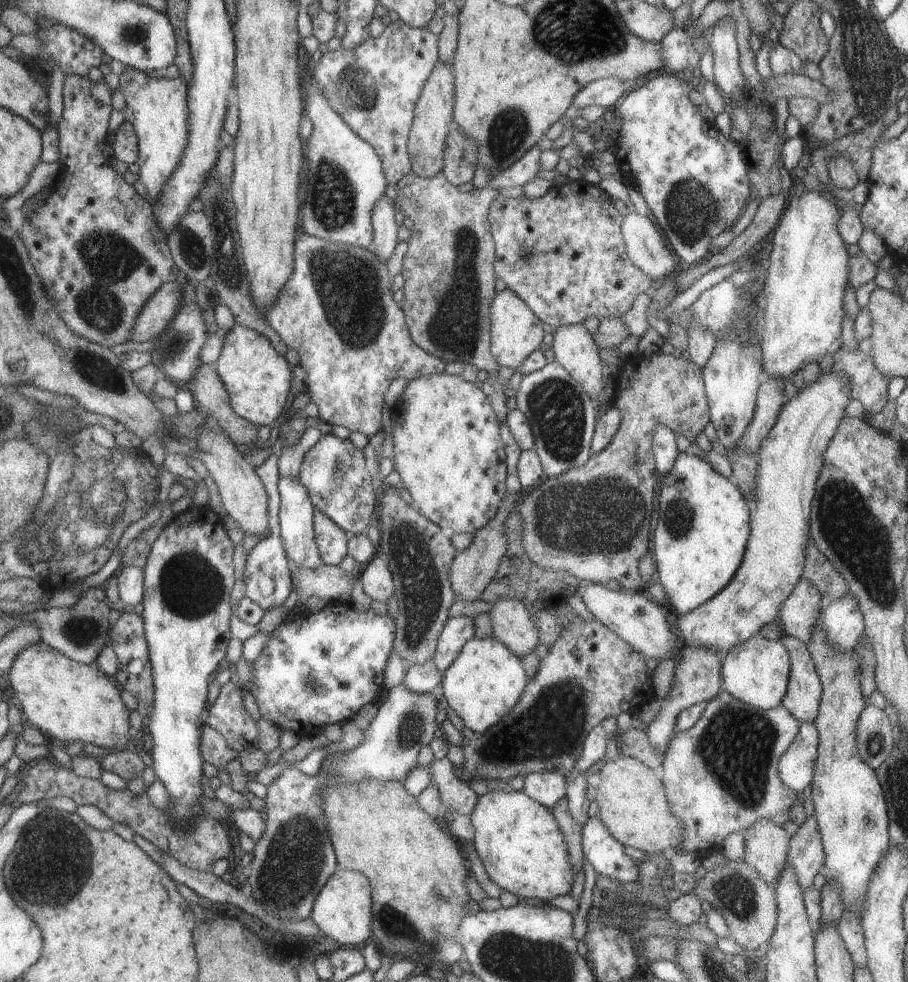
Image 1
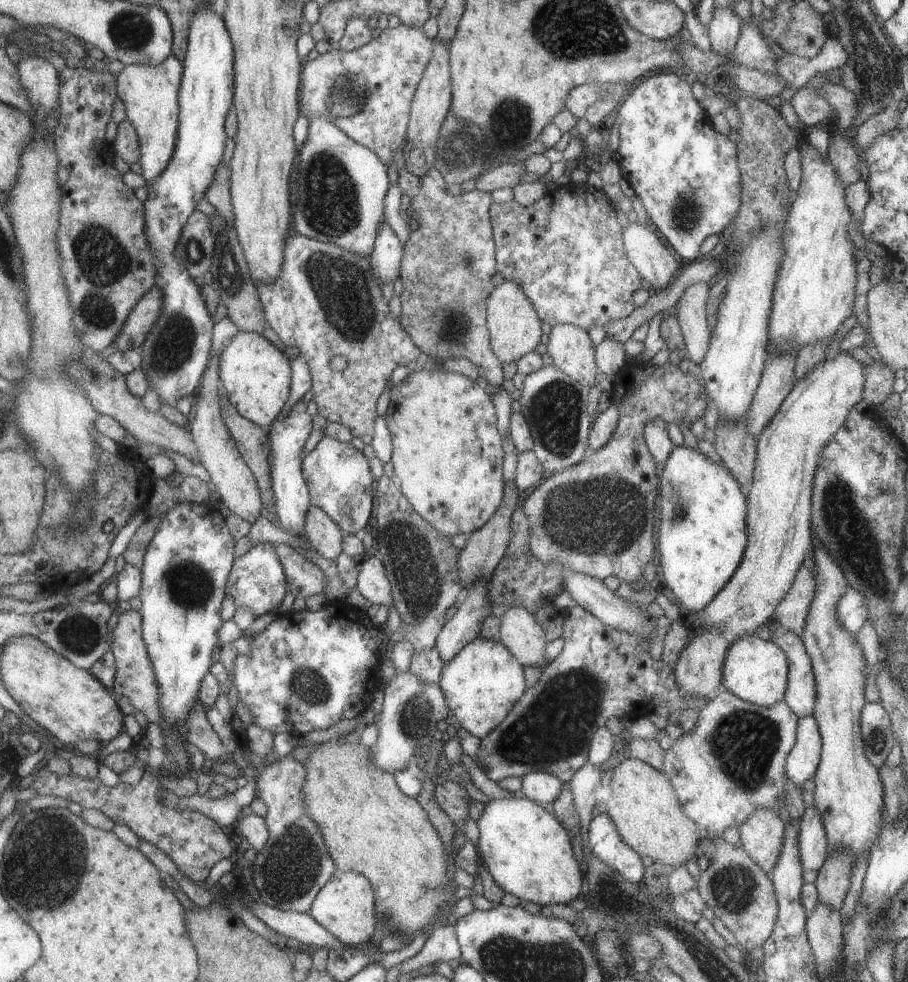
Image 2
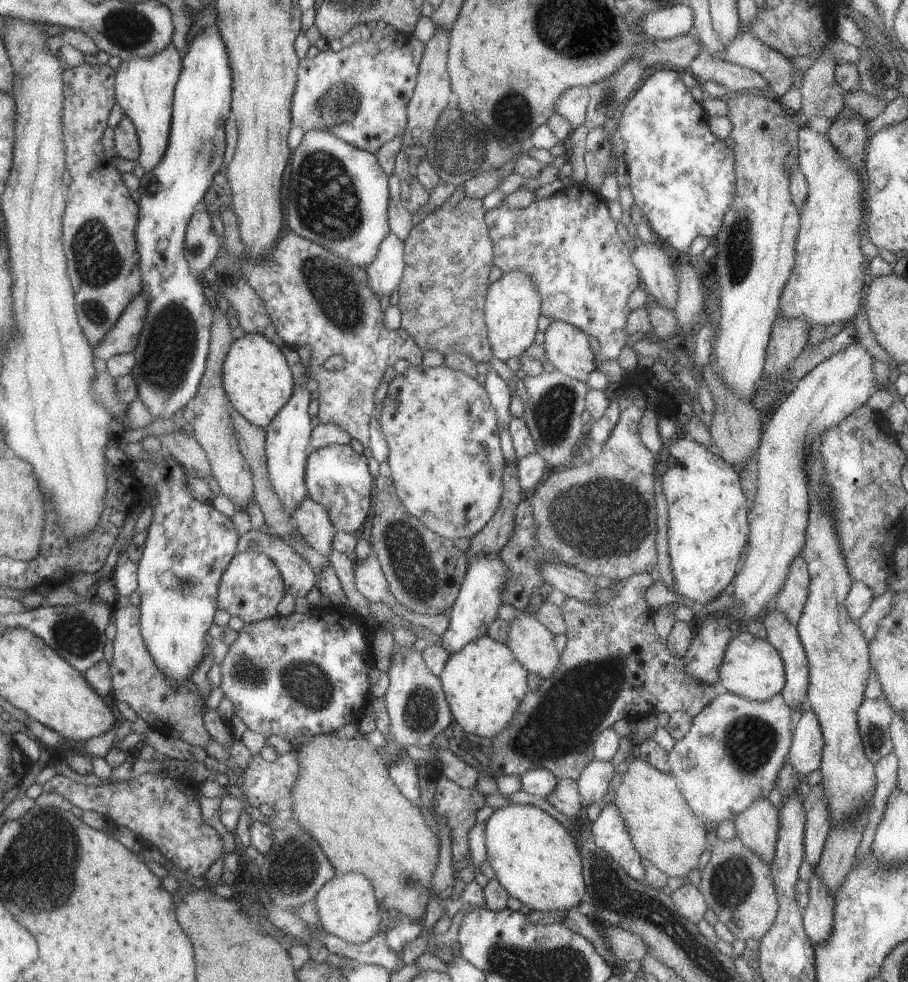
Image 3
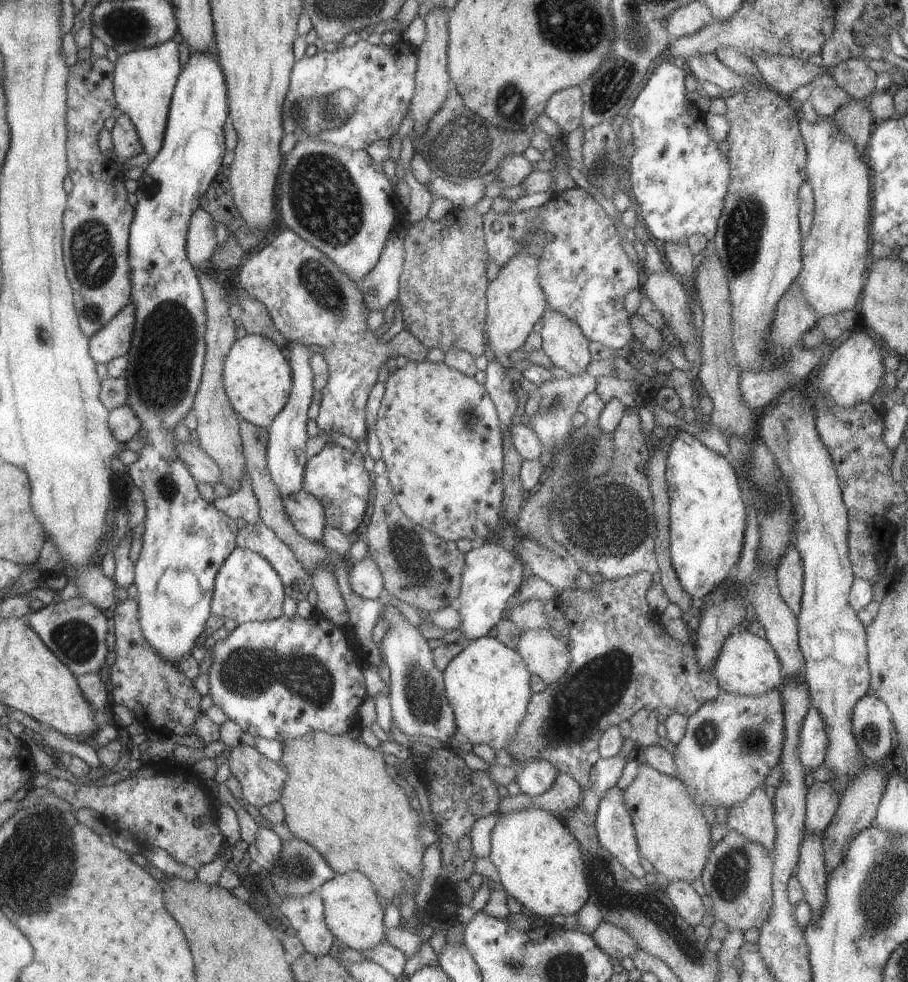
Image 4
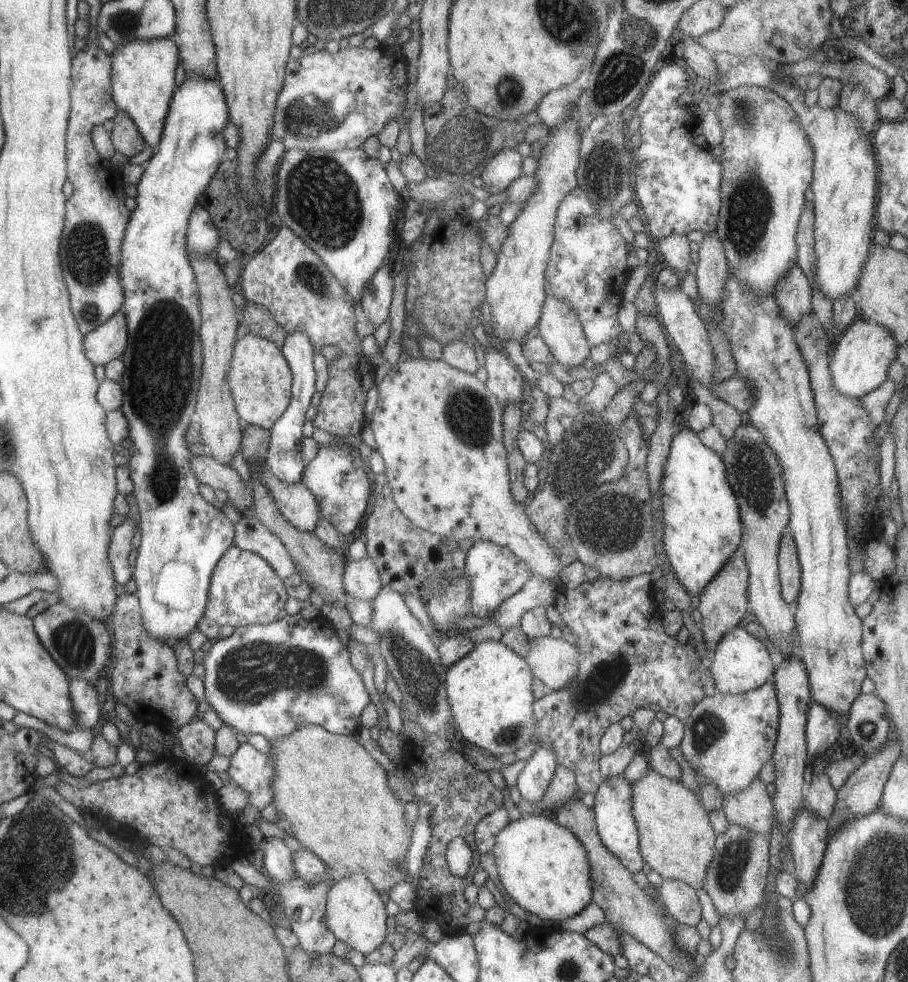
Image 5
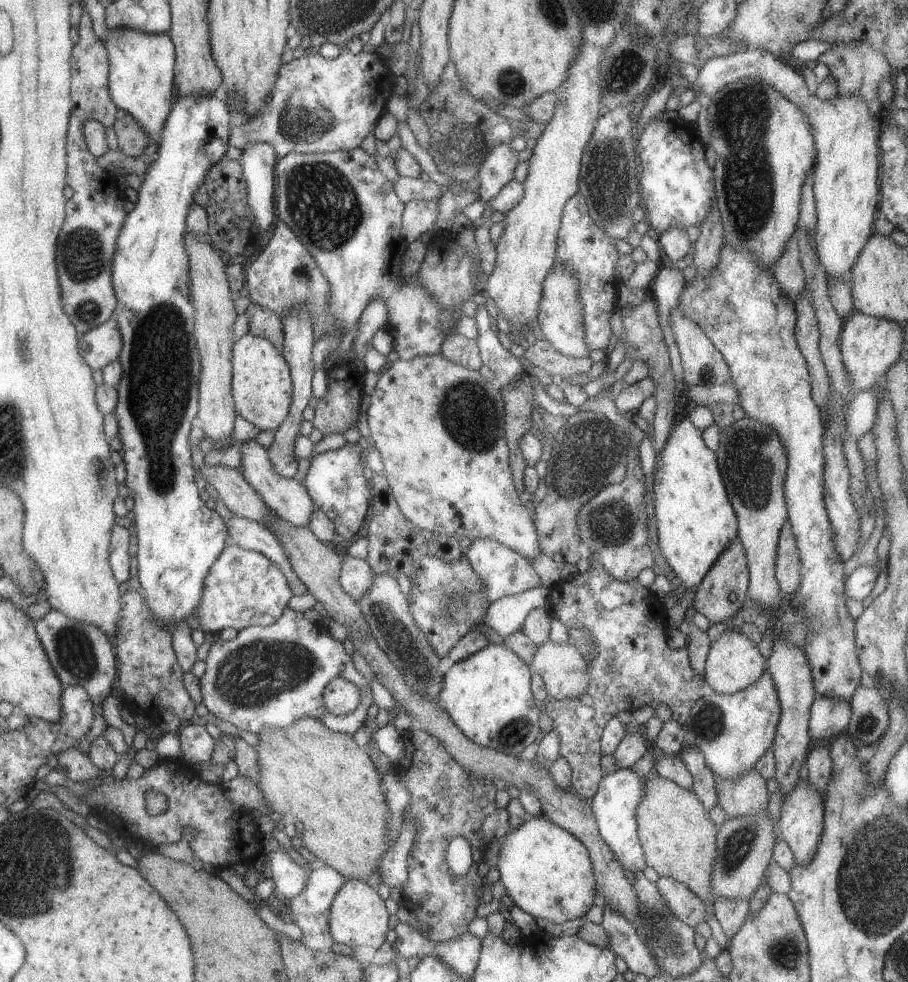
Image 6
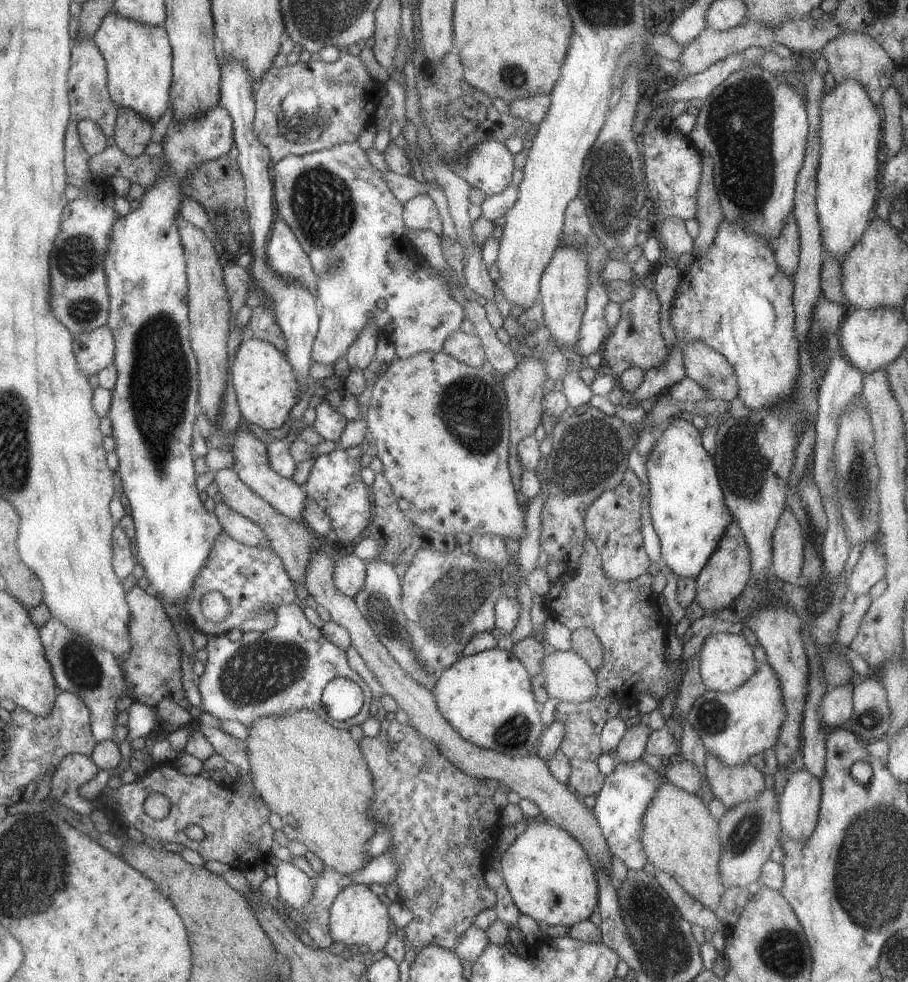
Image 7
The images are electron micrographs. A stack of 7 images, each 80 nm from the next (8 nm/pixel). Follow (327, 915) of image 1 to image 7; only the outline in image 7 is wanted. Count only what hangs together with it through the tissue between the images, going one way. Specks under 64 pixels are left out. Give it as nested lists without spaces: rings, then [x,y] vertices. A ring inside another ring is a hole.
[[[349,884],[343,888],[332,906],[329,908],[328,928],[334,942],[341,942],[347,949],[367,948],[371,954],[382,950],[389,938],[388,908],[381,904],[378,896],[375,896],[367,885]]]

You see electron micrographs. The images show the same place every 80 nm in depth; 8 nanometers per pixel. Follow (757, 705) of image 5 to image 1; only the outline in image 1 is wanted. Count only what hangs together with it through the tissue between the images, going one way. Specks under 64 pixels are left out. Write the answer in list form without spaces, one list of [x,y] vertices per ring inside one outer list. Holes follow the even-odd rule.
[[[722,691],[717,694],[715,698],[708,701],[707,706],[703,709],[702,715],[699,716],[699,720],[695,721],[695,724],[687,730],[676,732],[669,740],[669,744],[666,746],[663,758],[661,758],[661,769],[659,775],[666,792],[666,799],[670,806],[670,811],[673,816],[676,816],[684,824],[684,833],[682,842],[679,843],[677,851],[688,852],[703,859],[707,857],[711,852],[719,849],[721,841],[725,836],[733,831],[743,832],[750,824],[753,824],[756,820],[767,819],[772,823],[779,825],[789,820],[788,812],[791,805],[795,802],[799,794],[788,789],[781,781],[778,775],[778,760],[779,757],[785,752],[785,749],[793,742],[795,736],[798,733],[798,720],[790,713],[786,708],[781,705],[767,709],[766,711],[755,708],[753,705],[737,700],[734,696],[731,696],[727,691]]]

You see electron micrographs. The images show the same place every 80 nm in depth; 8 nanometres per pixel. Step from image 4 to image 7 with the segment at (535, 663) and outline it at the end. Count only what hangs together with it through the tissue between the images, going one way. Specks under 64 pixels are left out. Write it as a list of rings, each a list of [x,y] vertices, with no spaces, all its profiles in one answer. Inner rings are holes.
[[[554,650],[546,655],[543,654],[541,673],[545,676],[548,698],[571,703],[591,700],[595,696],[595,675],[593,675],[593,670],[587,666],[586,661],[582,655],[573,650]]]

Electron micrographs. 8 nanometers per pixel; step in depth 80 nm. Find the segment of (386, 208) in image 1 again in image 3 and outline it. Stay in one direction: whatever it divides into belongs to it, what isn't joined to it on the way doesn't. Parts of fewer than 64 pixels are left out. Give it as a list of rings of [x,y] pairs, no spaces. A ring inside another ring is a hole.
[[[387,233],[380,242],[374,261],[364,268],[367,286],[378,300],[398,290],[404,269],[403,247],[403,241],[394,233]]]

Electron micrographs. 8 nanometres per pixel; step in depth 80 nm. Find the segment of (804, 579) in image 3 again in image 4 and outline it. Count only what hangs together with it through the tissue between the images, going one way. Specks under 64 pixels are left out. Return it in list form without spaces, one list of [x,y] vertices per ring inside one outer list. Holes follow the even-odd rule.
[[[787,543],[782,555],[778,558],[776,579],[780,598],[796,616],[800,609],[803,569],[798,550],[793,543]]]

